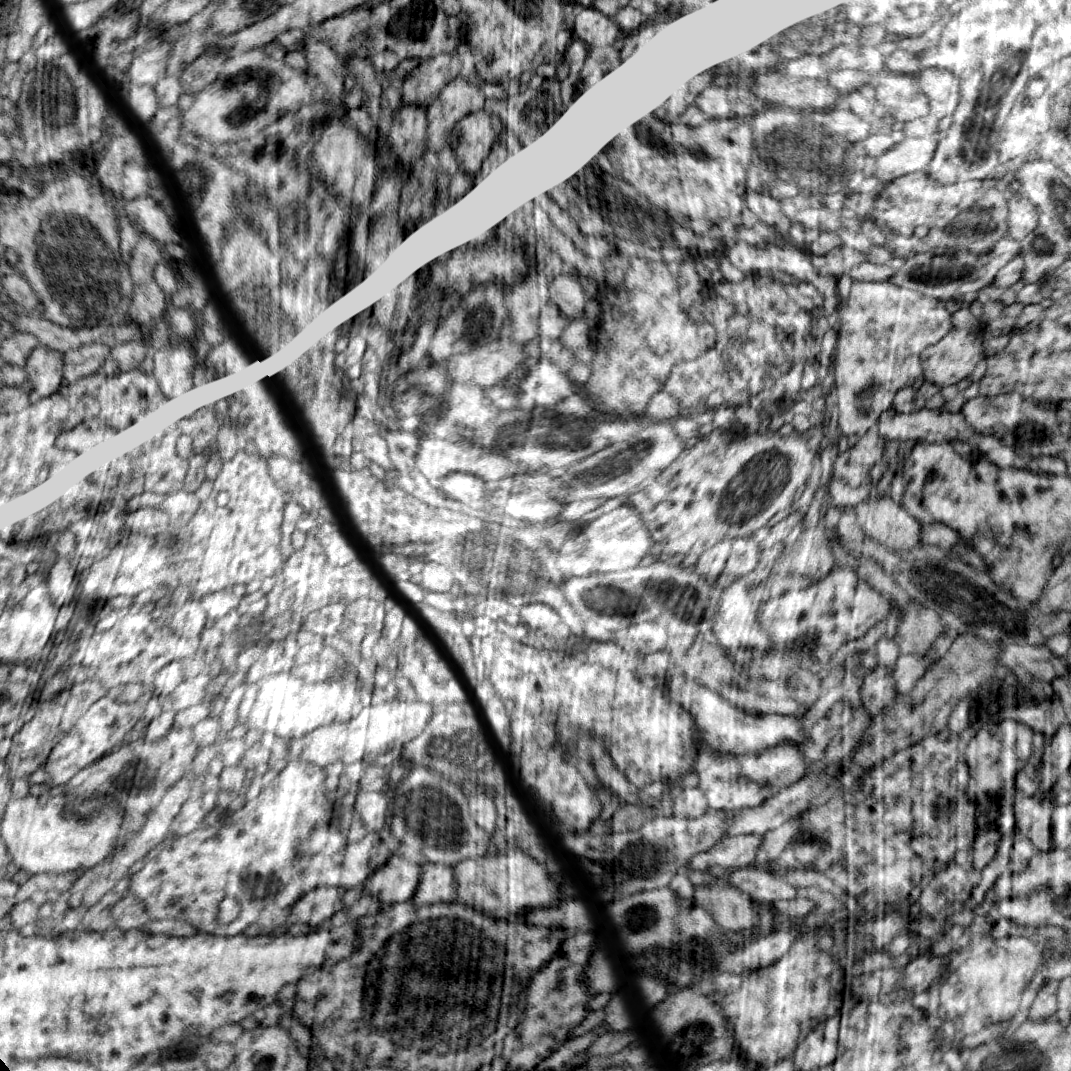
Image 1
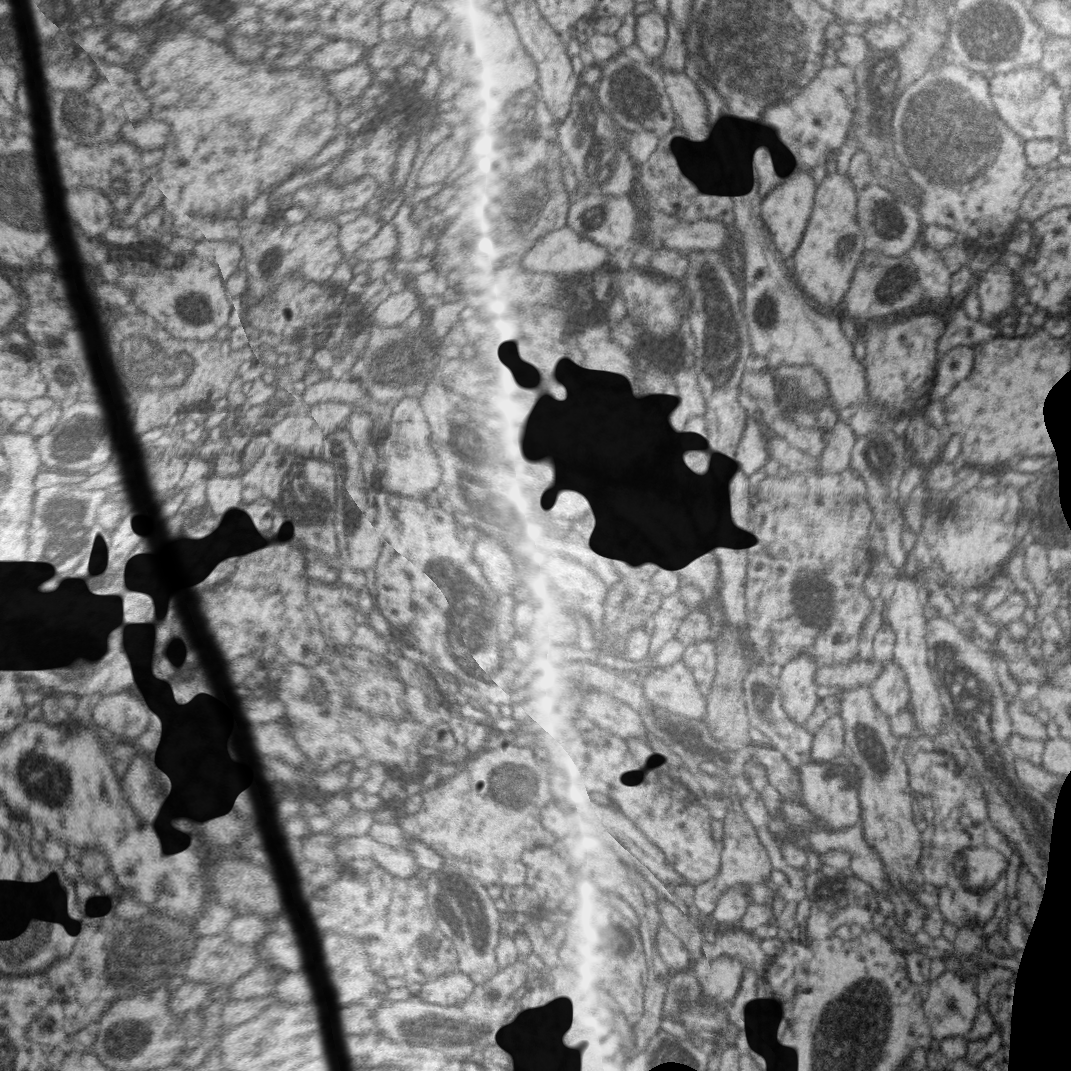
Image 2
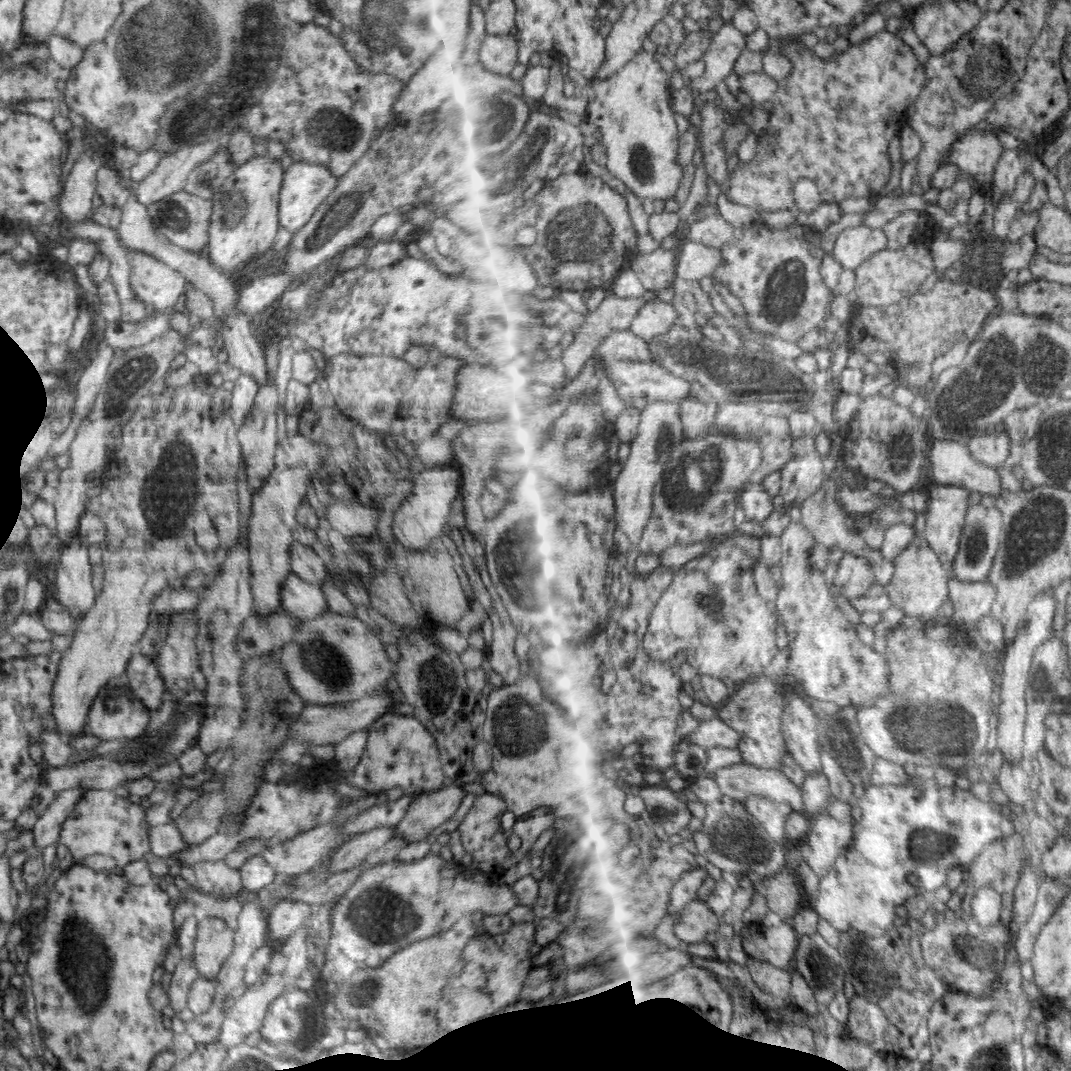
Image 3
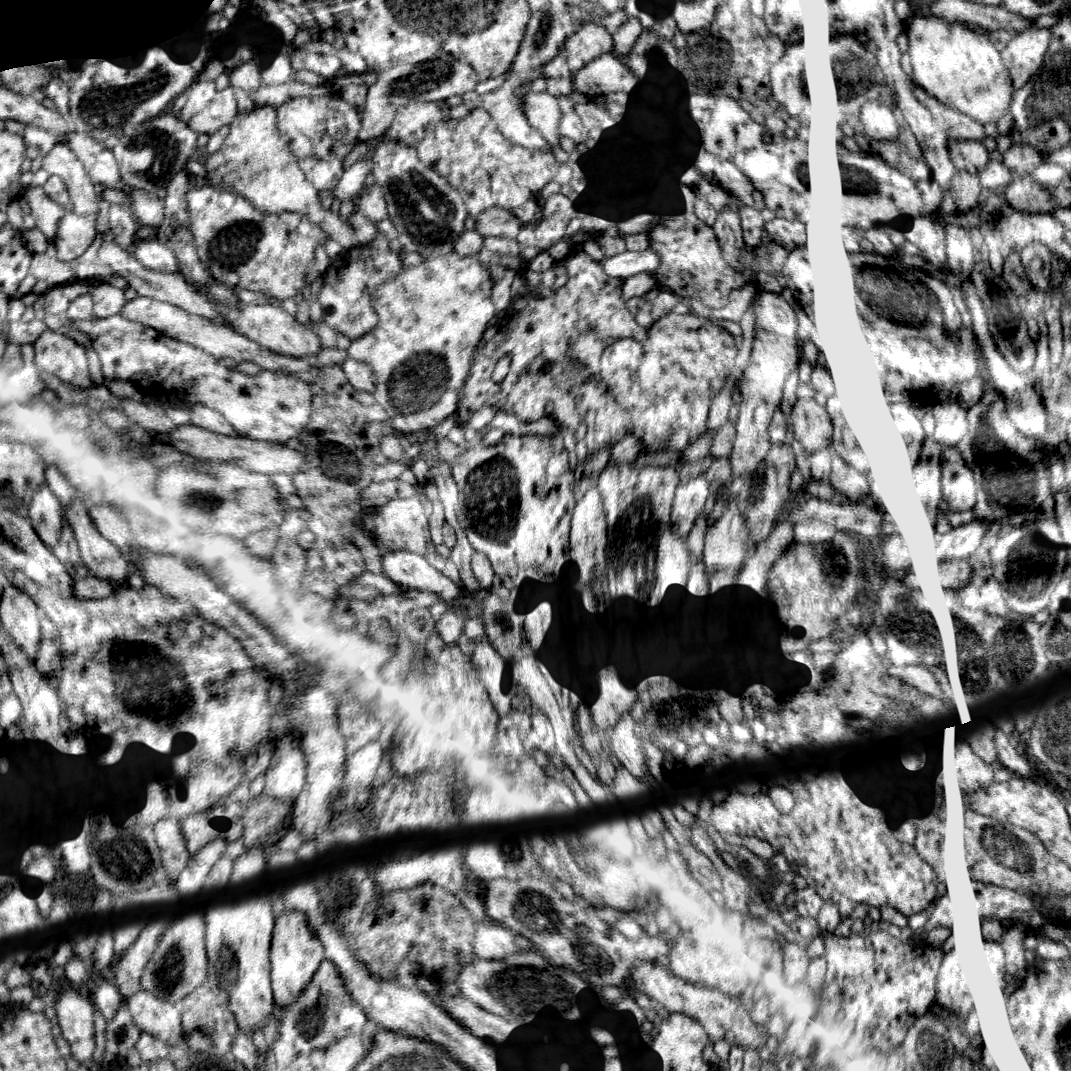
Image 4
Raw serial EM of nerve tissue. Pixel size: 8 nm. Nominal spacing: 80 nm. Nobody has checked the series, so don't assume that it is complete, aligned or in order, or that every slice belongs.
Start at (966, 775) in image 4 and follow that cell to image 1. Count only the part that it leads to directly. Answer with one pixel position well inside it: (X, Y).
(175, 372)

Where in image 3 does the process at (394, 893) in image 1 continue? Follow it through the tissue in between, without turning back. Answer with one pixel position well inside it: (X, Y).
(500, 55)

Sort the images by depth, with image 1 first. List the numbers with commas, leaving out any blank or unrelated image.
1, 2, 4, 3

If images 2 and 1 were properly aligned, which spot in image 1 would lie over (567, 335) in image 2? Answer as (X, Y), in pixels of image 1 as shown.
(560, 703)

